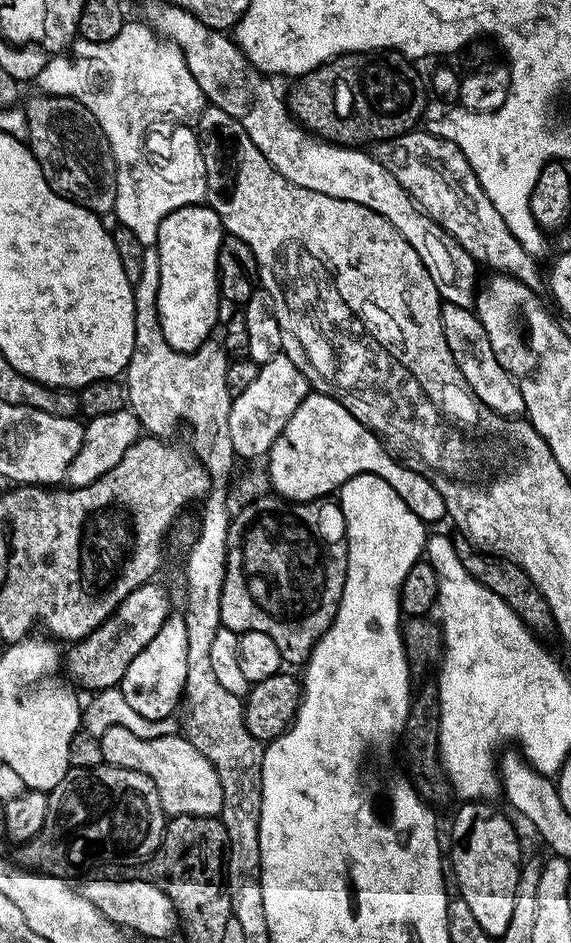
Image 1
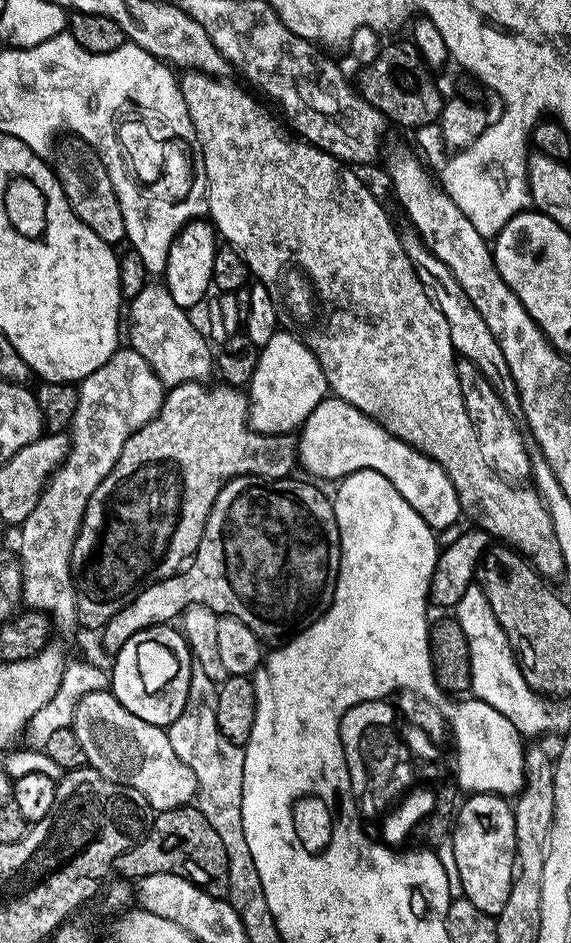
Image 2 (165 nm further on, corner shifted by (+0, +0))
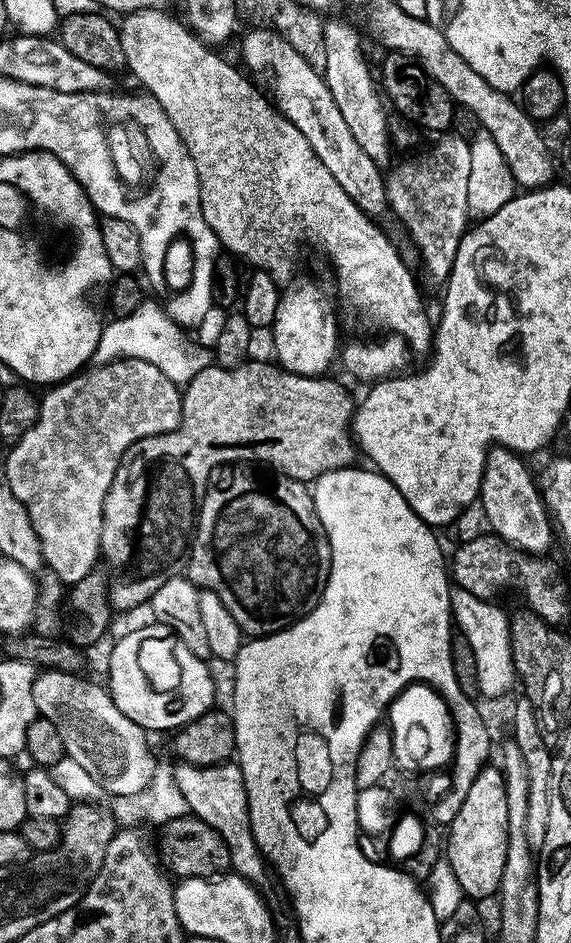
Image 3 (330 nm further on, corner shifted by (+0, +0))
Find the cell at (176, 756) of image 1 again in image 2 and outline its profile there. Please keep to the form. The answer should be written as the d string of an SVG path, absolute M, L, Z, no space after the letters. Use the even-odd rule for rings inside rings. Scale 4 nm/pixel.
M111 691L86 694L77 703L71 730L82 746L87 767L98 770L102 778L138 790L152 807L153 813L183 808L197 799L194 770L174 754L167 731L156 724L142 722L138 714L130 714Z

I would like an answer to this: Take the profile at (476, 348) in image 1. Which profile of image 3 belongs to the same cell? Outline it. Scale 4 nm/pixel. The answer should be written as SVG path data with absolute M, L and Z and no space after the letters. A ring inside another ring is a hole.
M496 446L489 451L484 463L478 504L484 507L484 516L492 523L491 531L495 535L519 551L544 554L552 544L552 536L554 540L554 524L537 481L520 460L523 459L509 448Z

